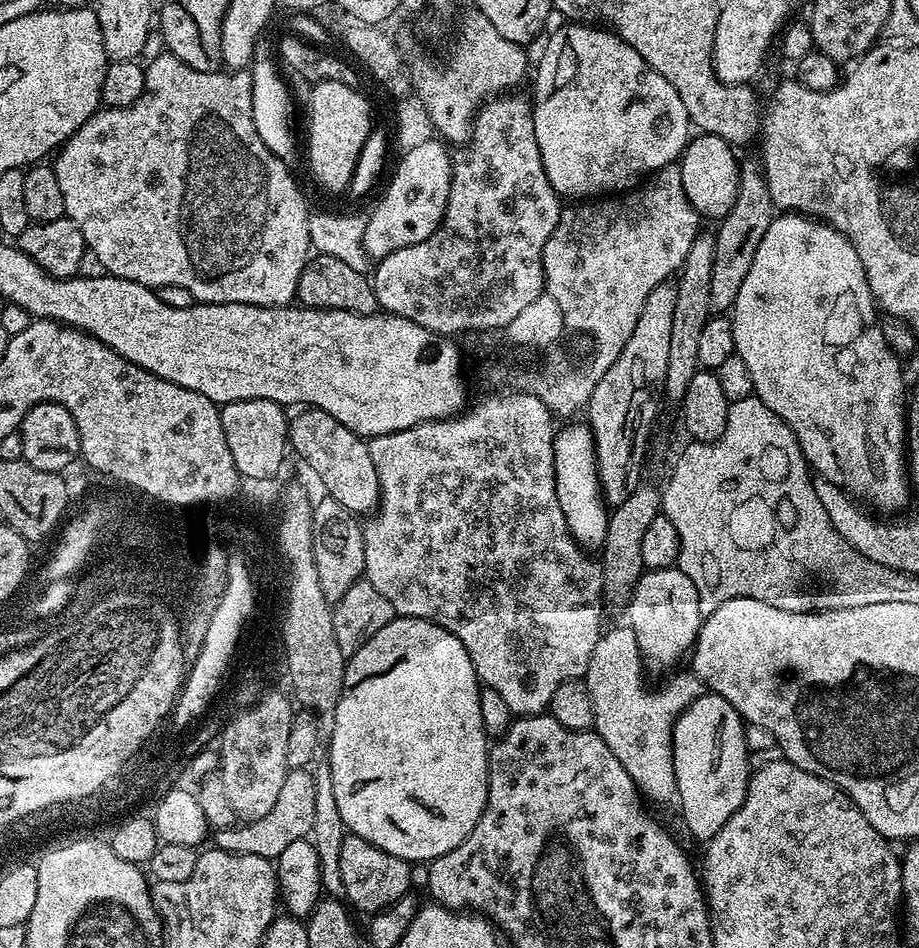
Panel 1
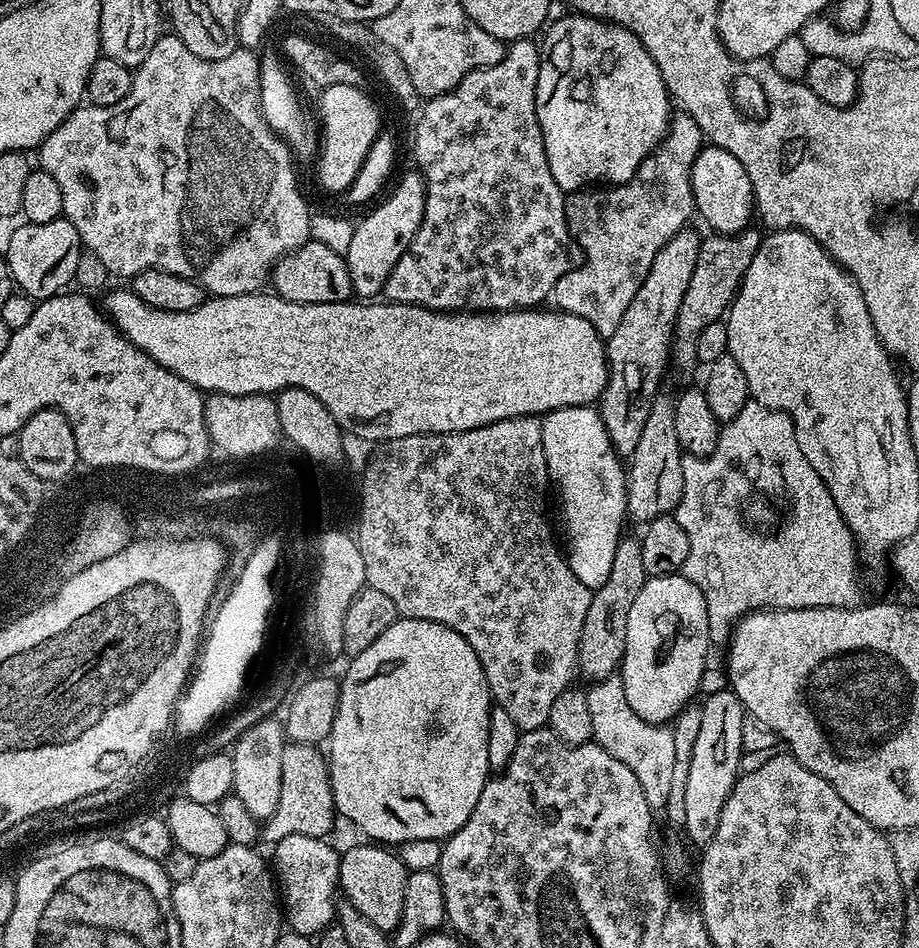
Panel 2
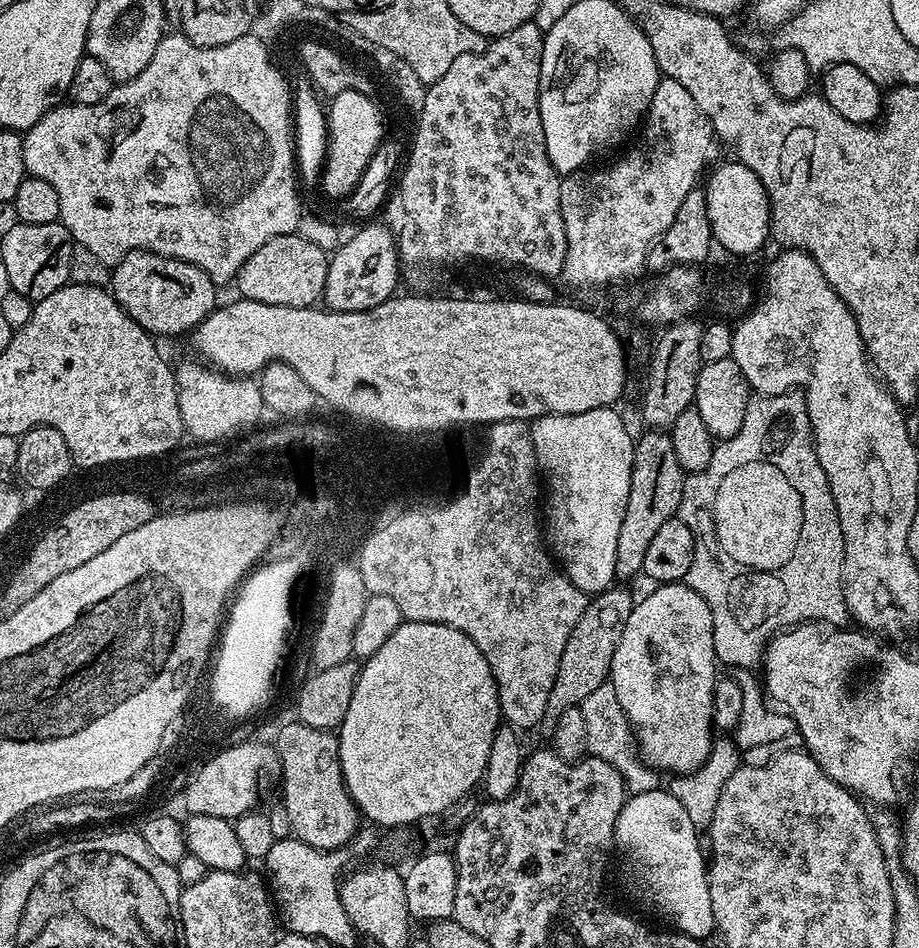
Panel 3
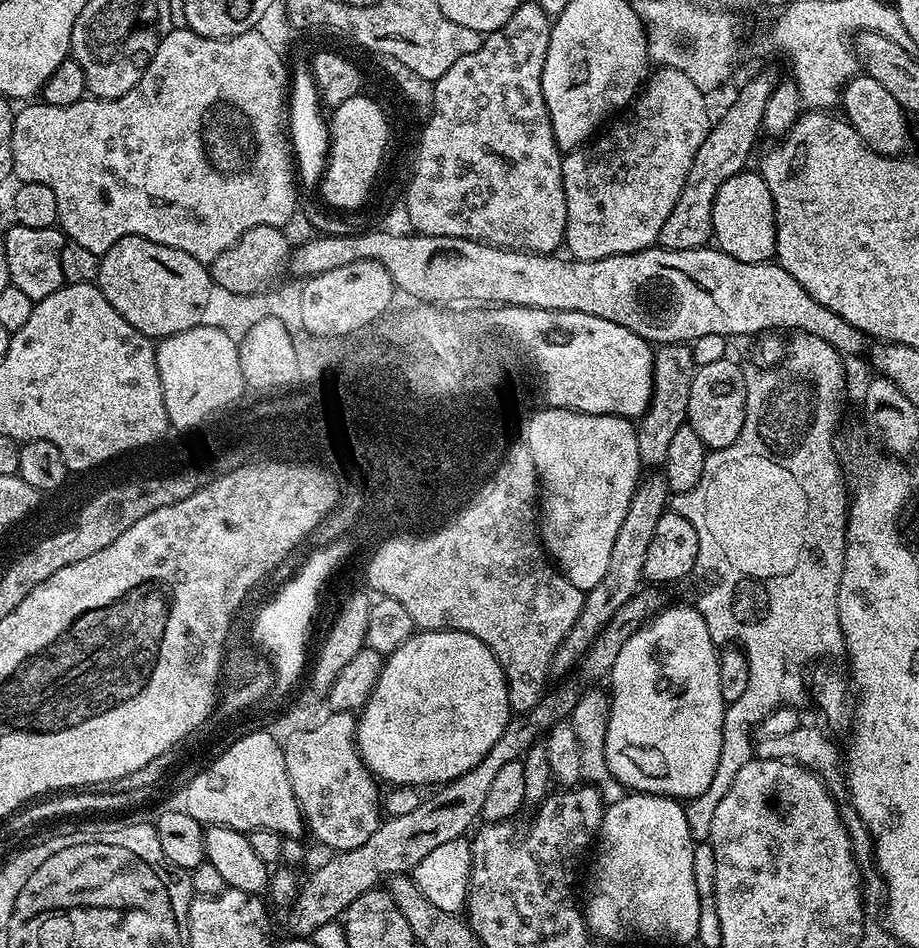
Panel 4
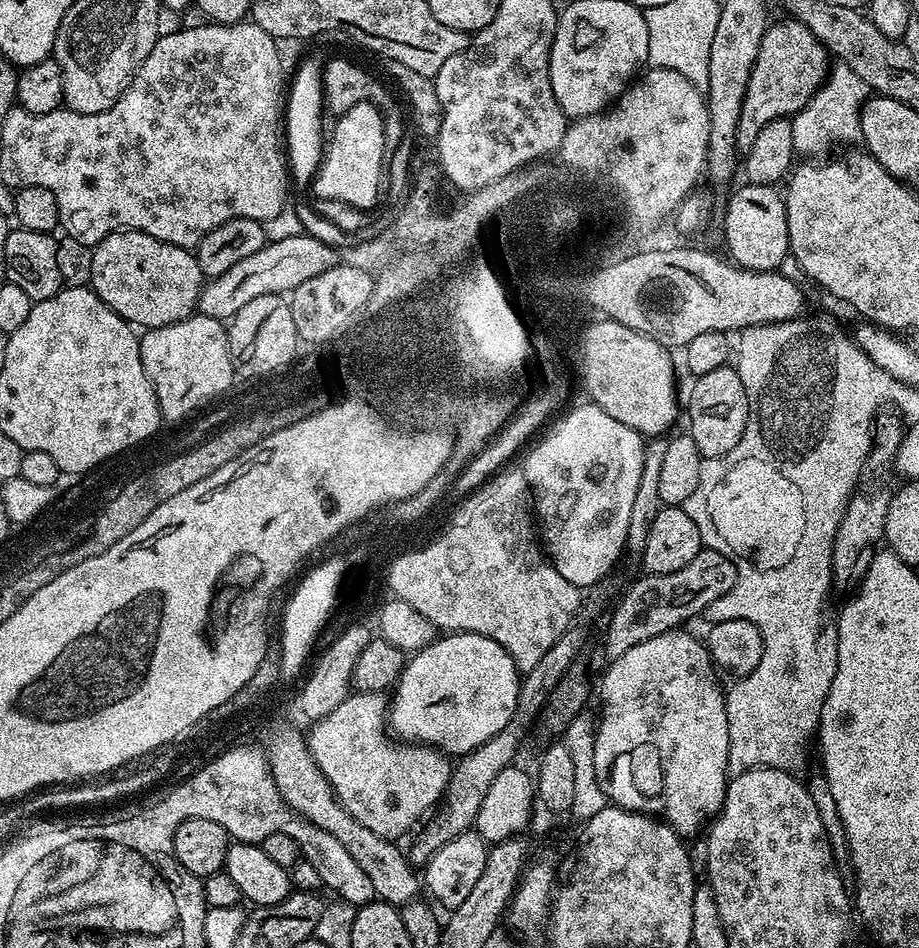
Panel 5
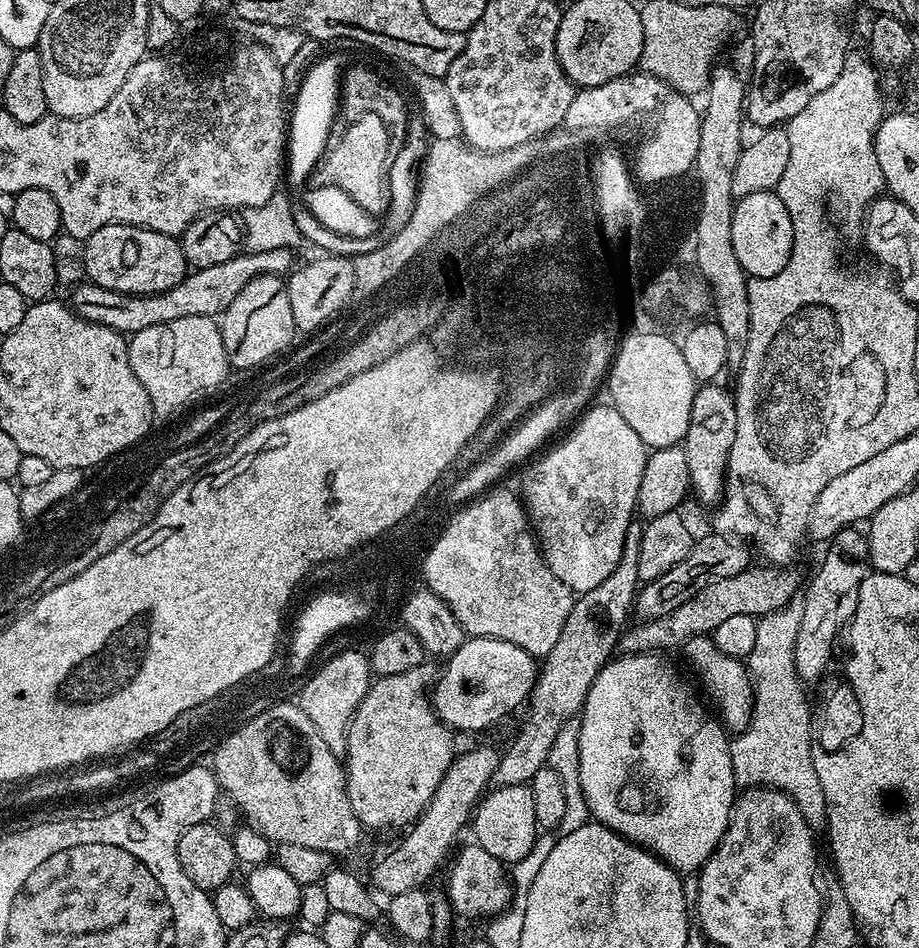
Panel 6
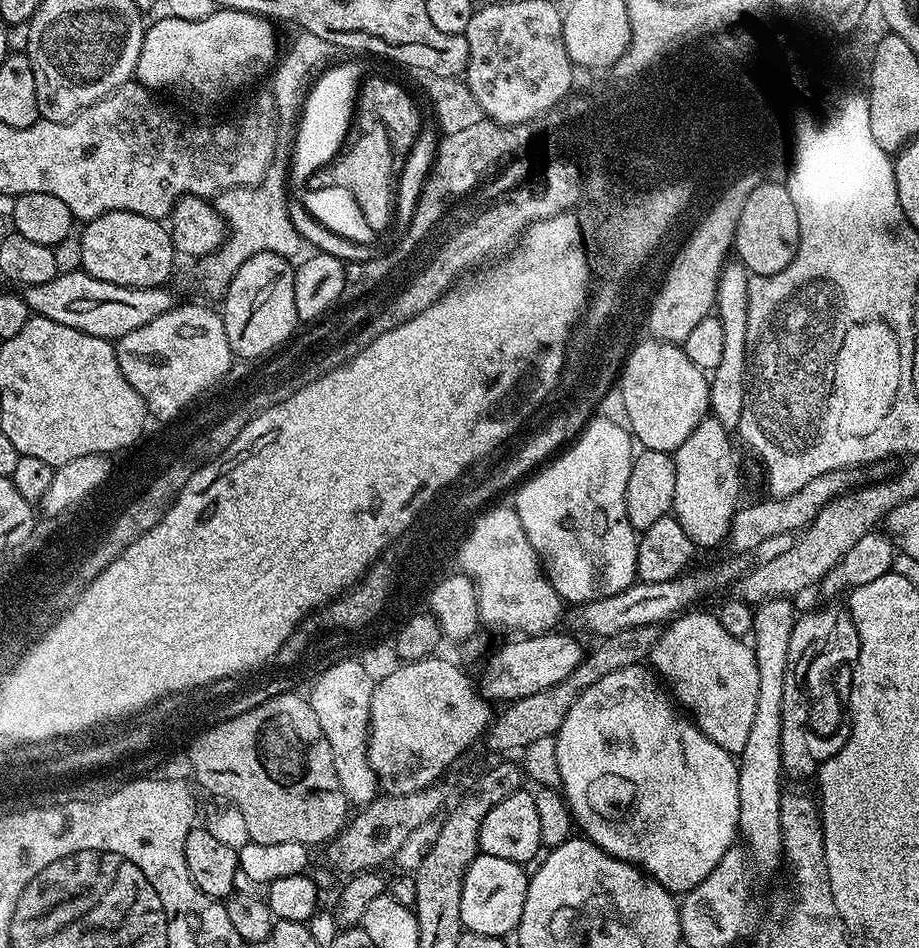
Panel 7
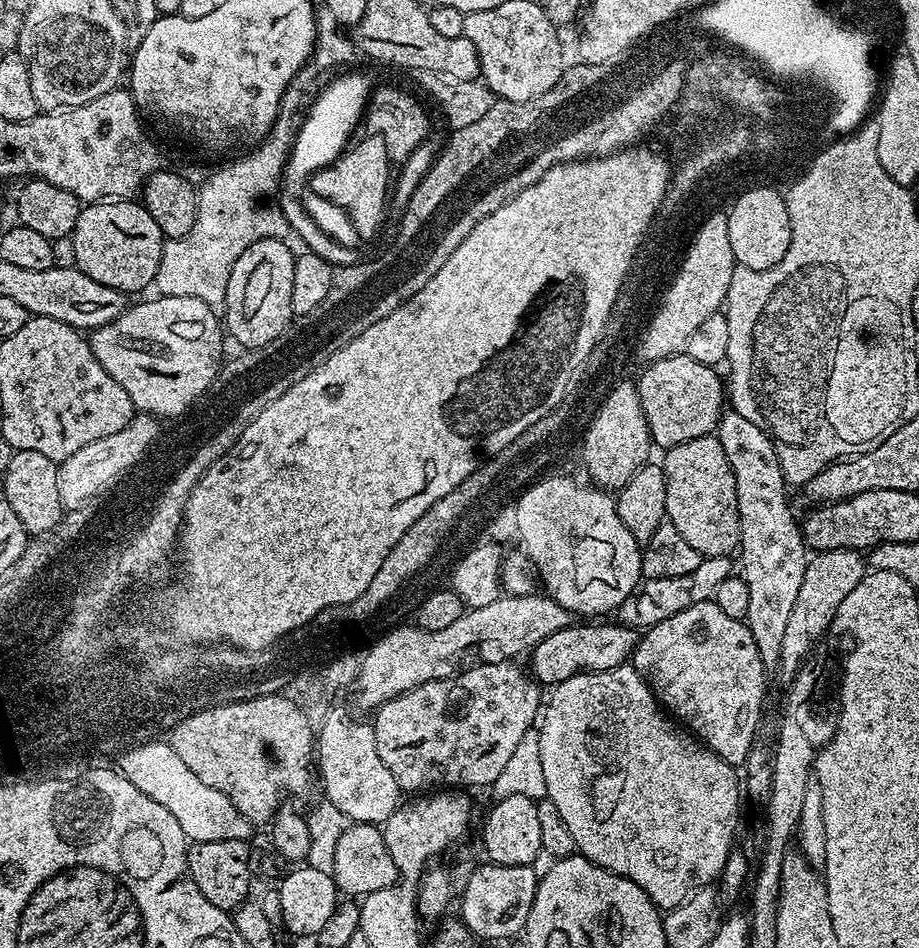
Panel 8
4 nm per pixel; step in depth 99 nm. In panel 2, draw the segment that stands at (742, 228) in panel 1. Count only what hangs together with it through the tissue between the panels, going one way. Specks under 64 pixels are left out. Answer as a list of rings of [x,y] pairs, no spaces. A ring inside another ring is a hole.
[[[749,226],[742,232],[735,232],[733,236],[708,234],[701,239],[694,278],[690,278],[690,286],[686,286],[686,298],[682,298],[682,306],[678,306],[678,318],[672,331],[670,368],[678,375],[688,376],[698,368],[698,334],[702,334],[702,330],[706,330],[710,322],[721,319],[736,299],[736,293],[740,290],[754,254],[758,254],[762,239],[761,229],[755,227]]]

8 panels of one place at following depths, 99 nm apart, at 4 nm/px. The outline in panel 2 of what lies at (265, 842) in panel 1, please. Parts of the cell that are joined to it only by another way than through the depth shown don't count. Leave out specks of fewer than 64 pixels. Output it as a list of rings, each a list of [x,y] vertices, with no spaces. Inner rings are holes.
[[[285,743],[282,750],[282,794],[278,794],[278,810],[263,821],[263,843],[273,846],[292,834],[324,838],[335,820],[338,820],[338,813],[332,797],[332,778],[328,775],[325,753],[311,744]]]

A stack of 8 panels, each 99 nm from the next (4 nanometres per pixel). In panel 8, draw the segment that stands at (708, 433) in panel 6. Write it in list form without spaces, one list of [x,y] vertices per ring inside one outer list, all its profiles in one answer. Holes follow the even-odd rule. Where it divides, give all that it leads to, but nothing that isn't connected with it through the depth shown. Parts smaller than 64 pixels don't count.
[[[709,434],[699,436],[693,440],[687,440],[681,444],[676,444],[673,448],[667,449],[663,453],[662,467],[664,470],[664,478],[666,480],[666,510],[664,515],[667,523],[674,526],[674,530],[678,530],[678,534],[682,534],[682,538],[686,538],[686,542],[690,542],[690,546],[694,546],[694,550],[698,550],[701,557],[725,556],[735,553],[740,542],[740,519],[738,518],[738,494],[734,490],[734,474],[730,470],[730,462],[726,462],[726,450],[722,450],[722,442],[715,435]]]

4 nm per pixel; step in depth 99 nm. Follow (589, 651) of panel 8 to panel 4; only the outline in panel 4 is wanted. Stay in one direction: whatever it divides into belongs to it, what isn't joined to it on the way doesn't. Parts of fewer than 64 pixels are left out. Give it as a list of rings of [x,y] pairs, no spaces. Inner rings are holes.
[[[420,630],[406,642],[402,642],[402,646],[398,646],[398,650],[387,653],[382,666],[382,674],[378,674],[374,690],[368,695],[367,702],[358,712],[356,748],[360,751],[360,757],[364,759],[364,765],[368,767],[368,771],[376,777],[377,781],[389,780],[392,784],[436,784],[432,786],[443,786],[448,781],[456,780],[462,774],[466,774],[466,770],[478,766],[478,762],[482,762],[482,758],[490,750],[490,746],[494,746],[494,742],[498,742],[498,738],[502,738],[502,730],[512,715],[513,710],[508,697],[508,687],[500,660],[482,641],[465,632]]]

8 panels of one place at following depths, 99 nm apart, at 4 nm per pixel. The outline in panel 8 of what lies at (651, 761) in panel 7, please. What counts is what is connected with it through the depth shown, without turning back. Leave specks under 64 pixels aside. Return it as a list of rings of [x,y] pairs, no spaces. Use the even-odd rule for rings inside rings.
[[[625,662],[616,668],[601,672],[580,672],[574,678],[566,678],[566,682],[555,685],[551,692],[552,697],[549,700],[547,697],[546,707],[538,724],[540,734],[538,771],[544,779],[544,788],[548,791],[545,792],[546,798],[554,802],[558,814],[562,814],[562,822],[566,822],[566,830],[570,830],[576,843],[576,852],[607,872],[613,872],[622,878],[630,878],[630,882],[640,886],[661,910],[677,908],[682,902],[689,900],[699,888],[719,881],[722,866],[726,864],[729,853],[734,850],[732,835],[736,832],[736,819],[740,816],[742,780],[737,769],[727,764],[722,758],[718,758],[718,754],[705,748],[695,736],[685,731],[665,711],[650,690],[650,686],[637,674],[631,663]]]

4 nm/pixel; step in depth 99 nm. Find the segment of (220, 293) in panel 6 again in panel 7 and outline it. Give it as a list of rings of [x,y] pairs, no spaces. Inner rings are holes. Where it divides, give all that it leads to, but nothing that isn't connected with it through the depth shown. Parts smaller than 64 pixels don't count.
[[[81,270],[61,272],[50,282],[25,287],[22,295],[28,303],[29,313],[45,316],[54,322],[62,322],[62,326],[82,330],[86,334],[94,334],[94,338],[115,342],[130,334],[130,330],[138,330],[138,326],[146,326],[146,322],[154,322],[158,314],[166,314],[176,307],[178,300],[177,297],[172,297],[170,289],[168,286],[118,286],[114,282],[102,282]]]

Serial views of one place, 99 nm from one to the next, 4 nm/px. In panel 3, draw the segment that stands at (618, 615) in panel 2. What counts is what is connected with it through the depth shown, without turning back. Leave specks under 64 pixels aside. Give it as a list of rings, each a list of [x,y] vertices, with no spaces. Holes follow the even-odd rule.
[[[613,586],[604,592],[597,593],[583,611],[582,617],[575,623],[566,647],[562,652],[558,664],[558,672],[554,676],[554,683],[550,688],[549,701],[546,702],[545,713],[536,727],[536,734],[544,740],[550,740],[554,729],[558,726],[559,716],[563,711],[572,707],[579,707],[586,700],[591,691],[598,690],[600,685],[609,679],[614,650],[624,633],[626,619],[630,618],[635,604],[634,596],[624,588]]]

